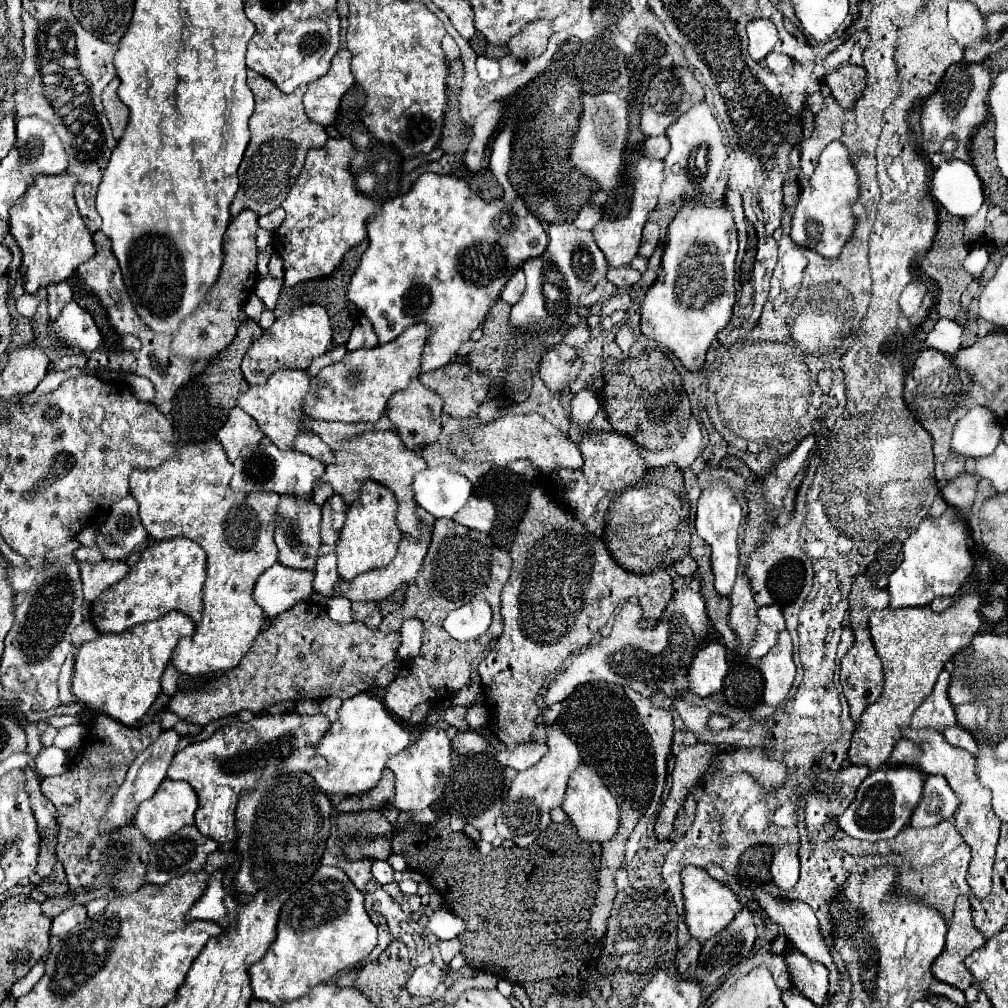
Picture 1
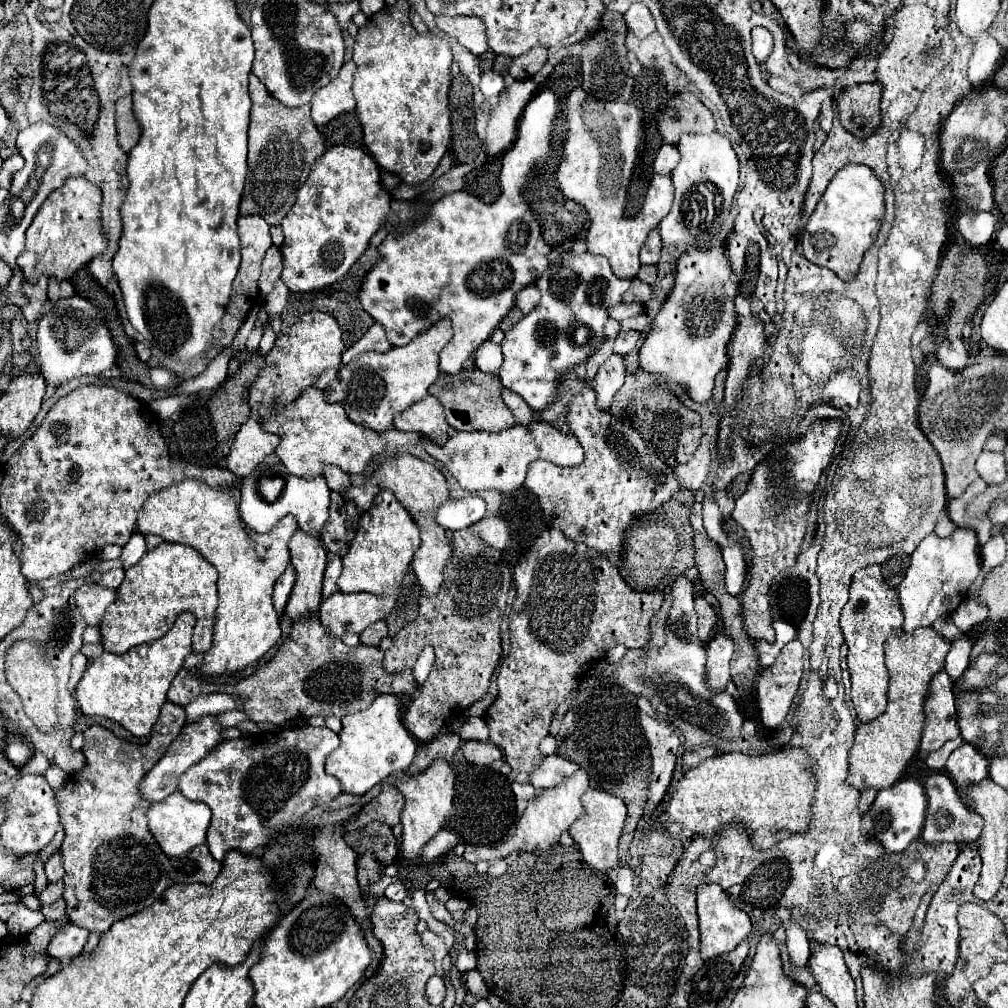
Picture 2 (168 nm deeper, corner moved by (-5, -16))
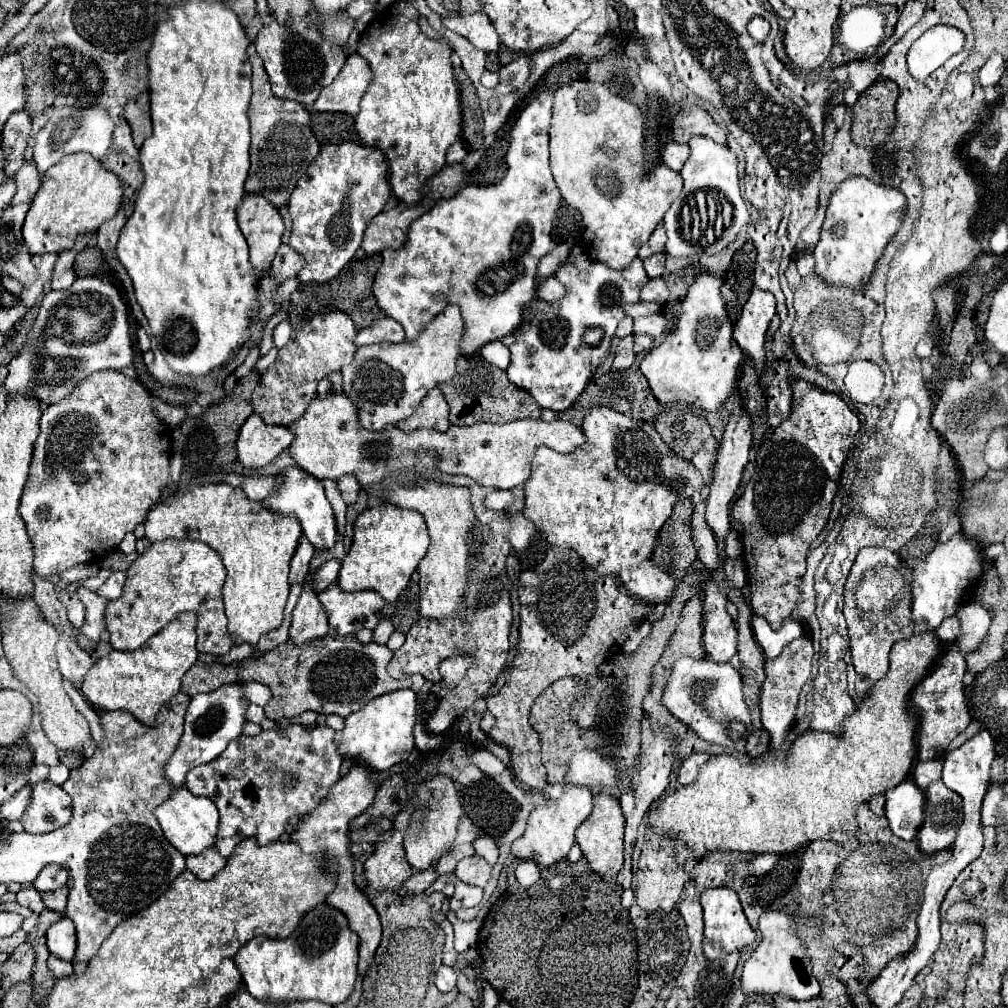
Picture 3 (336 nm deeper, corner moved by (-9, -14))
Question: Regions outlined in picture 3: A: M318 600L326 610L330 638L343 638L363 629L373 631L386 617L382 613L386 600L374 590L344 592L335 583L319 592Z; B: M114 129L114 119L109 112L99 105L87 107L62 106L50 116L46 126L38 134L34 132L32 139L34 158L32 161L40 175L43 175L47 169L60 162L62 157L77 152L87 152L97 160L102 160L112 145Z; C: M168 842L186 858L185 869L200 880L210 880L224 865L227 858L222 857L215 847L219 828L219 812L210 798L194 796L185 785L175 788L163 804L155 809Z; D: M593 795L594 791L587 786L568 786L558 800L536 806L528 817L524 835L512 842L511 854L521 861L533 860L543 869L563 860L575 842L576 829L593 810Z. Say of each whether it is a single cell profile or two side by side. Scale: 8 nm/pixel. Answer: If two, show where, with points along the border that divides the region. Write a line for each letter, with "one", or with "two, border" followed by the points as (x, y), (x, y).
A: one
B: one
C: two, border (214, 846), (211, 845), (197, 854), (185, 857)
D: one

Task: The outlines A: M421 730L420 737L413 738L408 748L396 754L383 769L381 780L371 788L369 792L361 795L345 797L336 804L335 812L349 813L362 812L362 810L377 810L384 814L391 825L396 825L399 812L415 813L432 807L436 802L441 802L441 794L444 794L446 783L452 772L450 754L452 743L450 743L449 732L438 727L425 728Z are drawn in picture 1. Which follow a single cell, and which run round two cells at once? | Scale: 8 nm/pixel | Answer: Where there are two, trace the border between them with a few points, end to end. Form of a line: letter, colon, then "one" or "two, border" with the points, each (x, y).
A: two, border (386, 767), (393, 773), (395, 780), (392, 803), (400, 810)

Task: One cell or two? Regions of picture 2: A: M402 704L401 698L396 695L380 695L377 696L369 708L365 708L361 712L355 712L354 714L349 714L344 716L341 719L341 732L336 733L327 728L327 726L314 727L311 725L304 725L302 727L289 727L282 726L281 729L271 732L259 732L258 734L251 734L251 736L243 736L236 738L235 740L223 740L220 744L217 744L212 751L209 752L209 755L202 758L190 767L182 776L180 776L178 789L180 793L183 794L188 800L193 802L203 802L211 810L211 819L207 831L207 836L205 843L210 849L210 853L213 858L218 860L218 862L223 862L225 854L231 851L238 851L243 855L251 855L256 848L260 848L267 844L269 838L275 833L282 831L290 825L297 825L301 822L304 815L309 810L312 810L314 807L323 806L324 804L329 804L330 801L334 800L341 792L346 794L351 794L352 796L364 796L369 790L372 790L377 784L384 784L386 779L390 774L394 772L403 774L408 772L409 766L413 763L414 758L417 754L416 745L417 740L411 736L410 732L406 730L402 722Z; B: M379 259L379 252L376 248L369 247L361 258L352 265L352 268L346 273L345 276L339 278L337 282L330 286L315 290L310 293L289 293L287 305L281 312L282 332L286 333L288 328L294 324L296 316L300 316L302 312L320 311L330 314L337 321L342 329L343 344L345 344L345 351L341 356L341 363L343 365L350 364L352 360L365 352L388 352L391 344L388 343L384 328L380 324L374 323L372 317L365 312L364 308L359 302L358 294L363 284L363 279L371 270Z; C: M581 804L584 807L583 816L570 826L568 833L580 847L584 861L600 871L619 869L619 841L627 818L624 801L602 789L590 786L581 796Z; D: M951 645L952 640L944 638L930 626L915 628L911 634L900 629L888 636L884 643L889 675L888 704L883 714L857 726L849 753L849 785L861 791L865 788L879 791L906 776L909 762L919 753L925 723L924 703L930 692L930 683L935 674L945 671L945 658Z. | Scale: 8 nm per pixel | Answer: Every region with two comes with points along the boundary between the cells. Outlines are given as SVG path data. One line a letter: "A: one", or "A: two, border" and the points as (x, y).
A: two, border (339, 733), (338, 745), (325, 758), (324, 768), (338, 781), (342, 791)
B: two, border (375, 323), (360, 337), (345, 349)
C: one
D: one

